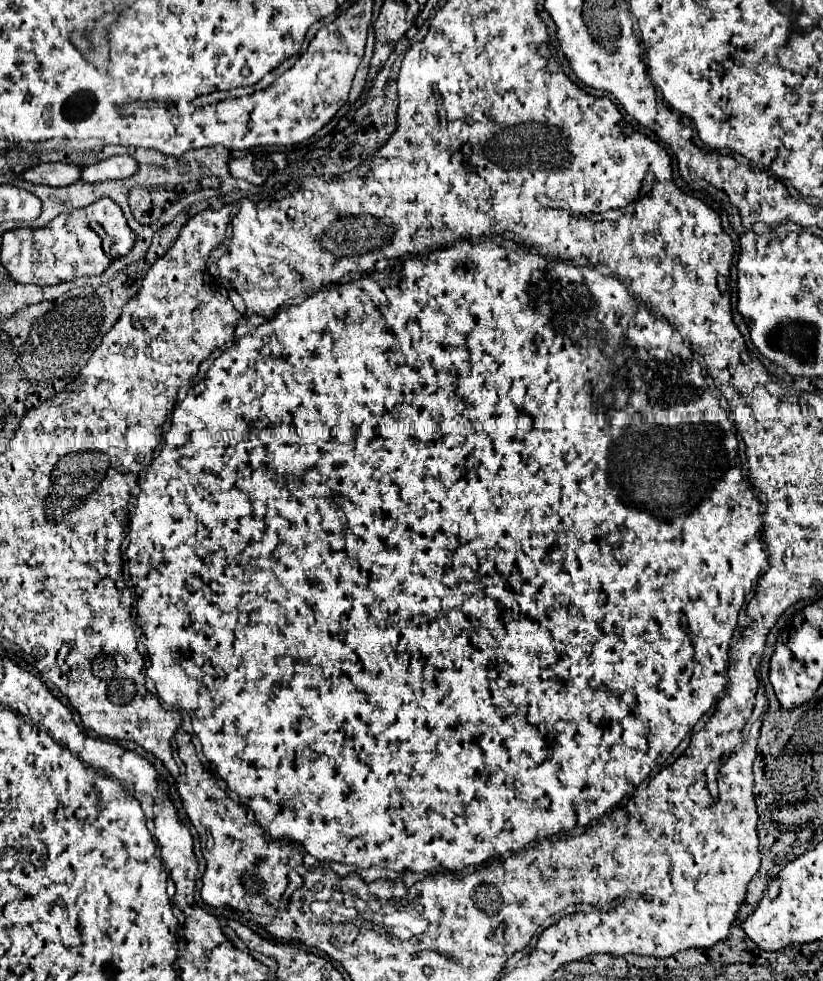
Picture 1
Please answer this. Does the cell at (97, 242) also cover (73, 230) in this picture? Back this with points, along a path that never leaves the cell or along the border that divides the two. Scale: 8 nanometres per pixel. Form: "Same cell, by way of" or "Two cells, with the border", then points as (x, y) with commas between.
Same cell, by way of (85, 236)

